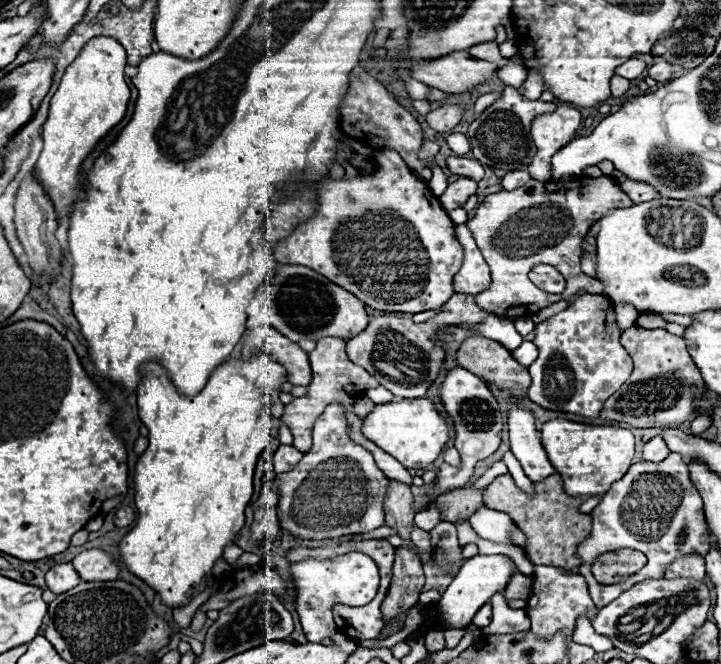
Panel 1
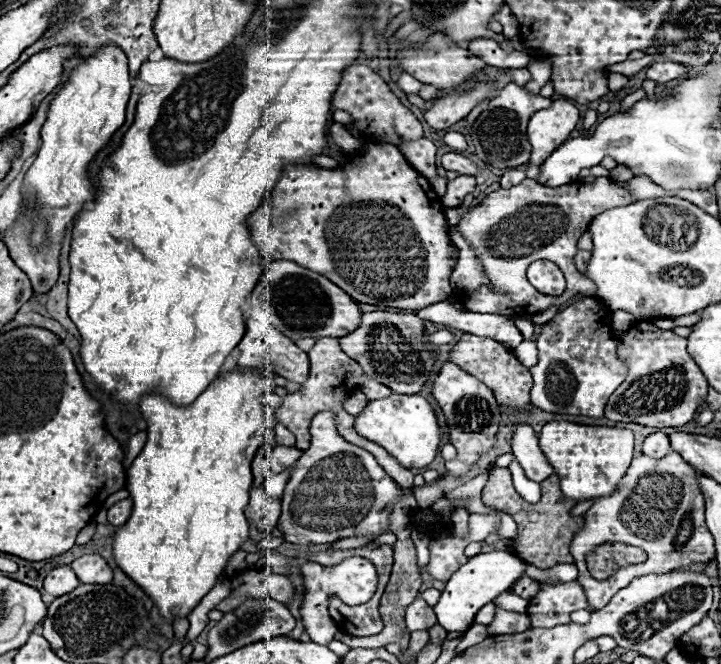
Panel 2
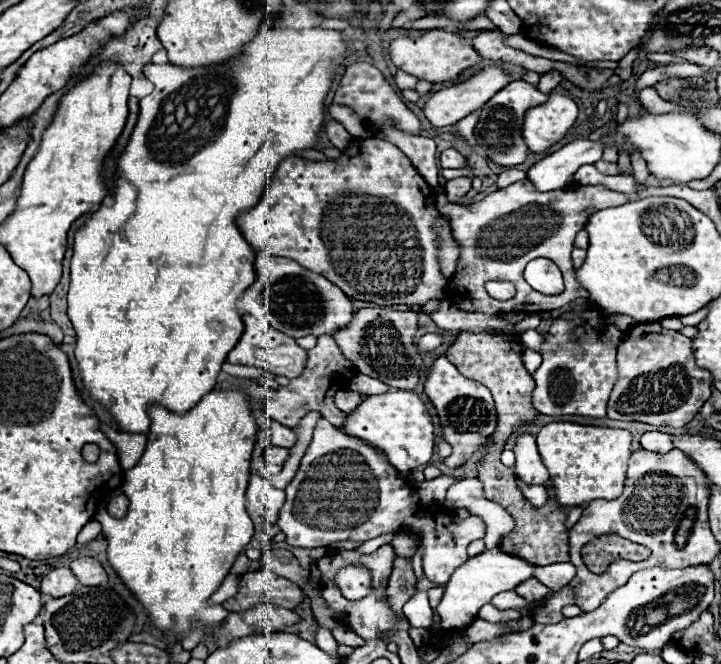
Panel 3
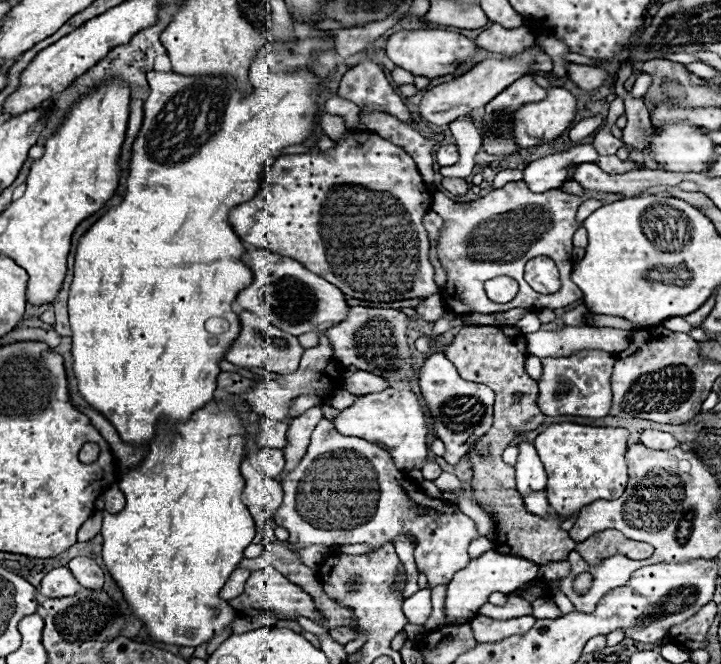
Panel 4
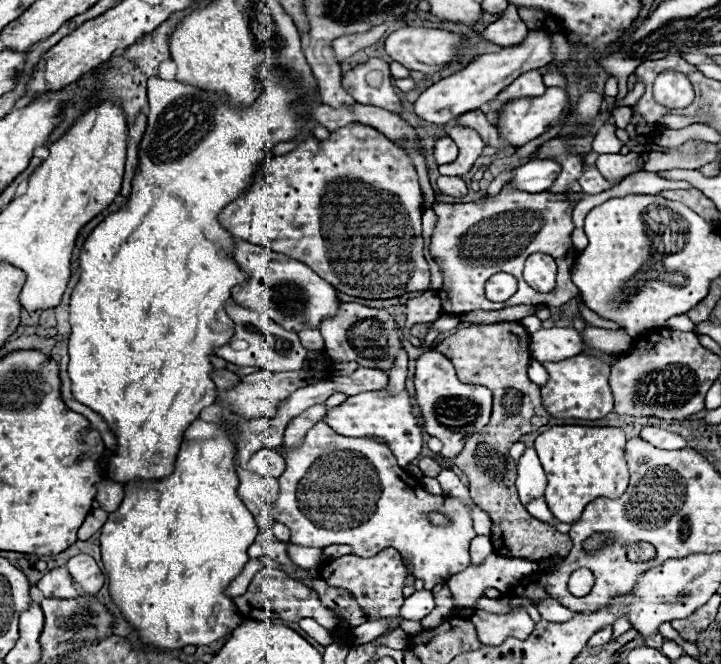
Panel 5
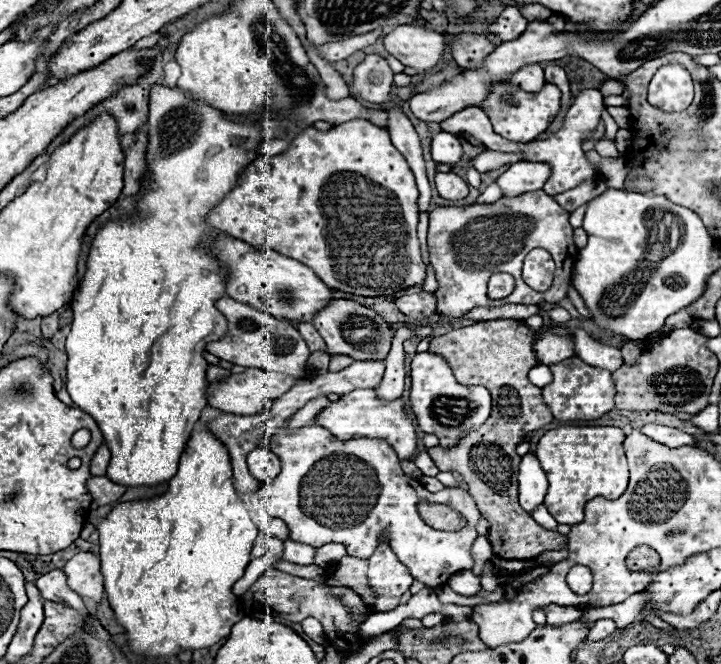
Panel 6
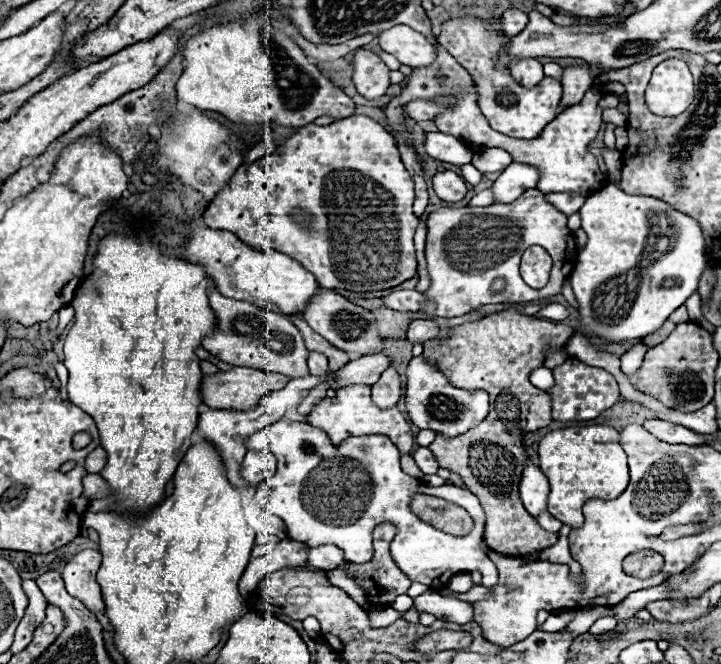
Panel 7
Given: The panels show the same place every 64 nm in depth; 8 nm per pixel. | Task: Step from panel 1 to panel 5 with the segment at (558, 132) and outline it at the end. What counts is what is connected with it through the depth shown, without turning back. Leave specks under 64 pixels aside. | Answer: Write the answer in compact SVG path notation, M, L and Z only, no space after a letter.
M546 88L542 96L536 98L514 98L508 100L500 110L498 110L498 132L504 140L508 140L512 146L524 146L526 142L542 136L548 128L552 128L566 104L566 92L562 88Z

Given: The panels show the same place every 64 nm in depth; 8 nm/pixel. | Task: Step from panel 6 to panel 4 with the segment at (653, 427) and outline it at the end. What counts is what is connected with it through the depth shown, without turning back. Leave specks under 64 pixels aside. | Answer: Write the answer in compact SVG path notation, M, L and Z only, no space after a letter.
M644 430L640 436L640 442L646 444L648 448L654 448L654 450L670 450L670 448L676 448L682 444L672 434L660 432L660 430Z

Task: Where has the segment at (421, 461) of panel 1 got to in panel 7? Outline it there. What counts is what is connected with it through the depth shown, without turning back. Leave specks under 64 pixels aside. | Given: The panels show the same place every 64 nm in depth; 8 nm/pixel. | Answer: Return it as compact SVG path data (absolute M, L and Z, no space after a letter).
M350 384L350 386L338 388L334 398L324 398L318 404L314 404L314 408L304 416L304 422L330 434L330 440L334 444L338 444L340 440L348 436L382 434L382 436L388 436L400 448L402 454L408 454L414 448L414 436L412 436L410 422L404 420L398 408L388 408L388 410L376 408L370 400L370 386L366 384Z

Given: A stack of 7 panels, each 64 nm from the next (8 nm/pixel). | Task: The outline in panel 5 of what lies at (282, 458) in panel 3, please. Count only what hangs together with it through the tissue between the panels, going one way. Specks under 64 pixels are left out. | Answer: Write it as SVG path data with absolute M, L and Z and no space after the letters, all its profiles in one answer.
M262 448L260 452L256 452L250 462L248 462L248 468L260 476L266 476L266 478L278 478L282 474L282 468L284 468L284 460L282 456L274 450L274 448Z

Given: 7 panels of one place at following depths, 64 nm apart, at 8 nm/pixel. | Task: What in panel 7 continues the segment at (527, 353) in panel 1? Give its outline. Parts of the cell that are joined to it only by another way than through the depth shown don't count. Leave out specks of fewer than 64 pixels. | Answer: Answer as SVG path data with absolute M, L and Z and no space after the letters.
M538 368L536 372L530 374L530 380L534 386L540 386L544 390L550 390L554 386L554 376L552 376L552 370L548 368Z

